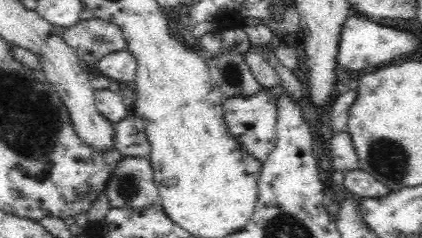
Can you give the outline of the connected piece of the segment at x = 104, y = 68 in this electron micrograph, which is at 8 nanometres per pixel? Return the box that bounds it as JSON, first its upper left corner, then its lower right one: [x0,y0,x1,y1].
[92,49,136,83]

